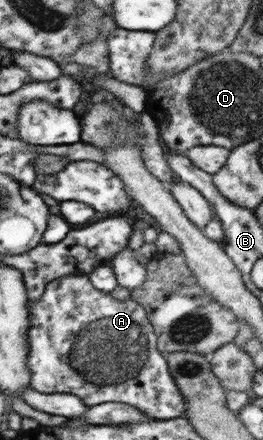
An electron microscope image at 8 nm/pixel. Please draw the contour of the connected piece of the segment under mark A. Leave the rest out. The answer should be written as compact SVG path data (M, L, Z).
M66 275L48 283L44 294L38 298L38 301L34 300L32 302L32 306L29 306L29 322L30 354L28 362L30 374L32 374L32 377L30 377L30 386L32 386L33 391L45 394L70 393L80 397L87 406L106 402L122 402L138 408L138 410L144 412L150 419L156 420L169 420L180 416L184 417L184 414L186 414L186 399L182 397L180 389L178 389L176 383L174 383L174 379L172 379L172 375L170 375L165 355L158 350L157 335L155 334L154 327L152 327L144 307L132 299L132 297L120 301L115 299L110 292L106 293L96 289L87 275Z

